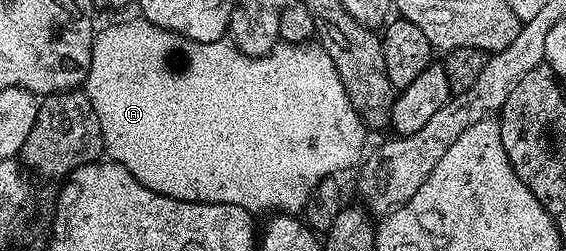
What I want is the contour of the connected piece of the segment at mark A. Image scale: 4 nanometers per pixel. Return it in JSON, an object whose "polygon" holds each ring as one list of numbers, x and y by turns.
{"polygon":[[144,18,136,19,130,24,113,24,102,32,100,29,94,35,91,66,89,73,85,76,83,91,88,96,91,106,95,106,95,114,101,123,101,133,108,159,123,165,140,184,147,186,147,190,155,190,155,194,163,194,167,198,175,198,183,202,243,206,248,212,254,214,260,214,260,212,301,214,305,211,305,203,311,190,315,190,315,186,319,186,323,178,337,176,348,168,356,169,360,165,363,153,366,151,367,125,351,106,347,98,347,90,343,90,343,82,339,80,339,70,335,70,335,62,331,62,331,54,327,54,327,50,321,47,320,43,278,42,267,55,251,57,244,56,232,43,224,39,211,42,188,40,186,36,178,36,176,32,157,28]]}

